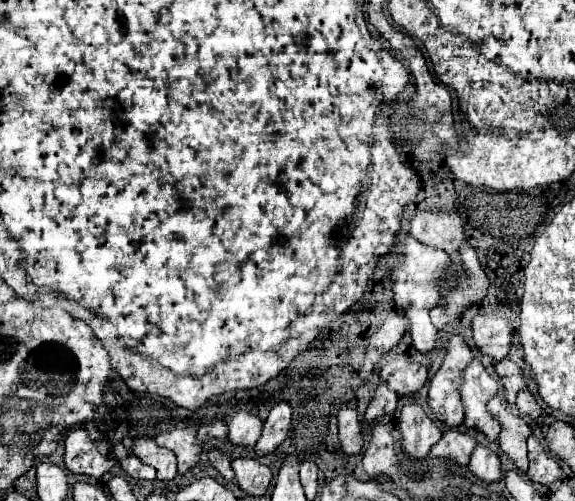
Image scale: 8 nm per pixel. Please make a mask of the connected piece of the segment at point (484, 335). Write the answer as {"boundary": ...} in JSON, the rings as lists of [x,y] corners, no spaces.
{"boundary":[[[479,312],[471,324],[475,346],[489,356],[495,364],[507,358],[511,350],[511,330],[507,320],[497,318],[491,312]]]}

